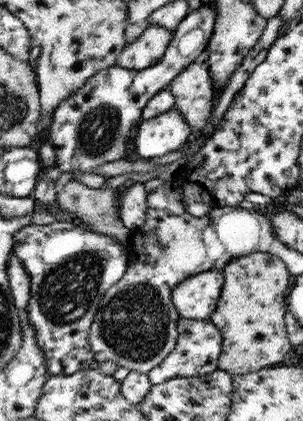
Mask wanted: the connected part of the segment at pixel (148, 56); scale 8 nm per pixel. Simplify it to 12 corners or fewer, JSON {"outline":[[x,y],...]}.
{"outline":[[145,24],[117,65],[146,70],[163,60],[174,32]]}

